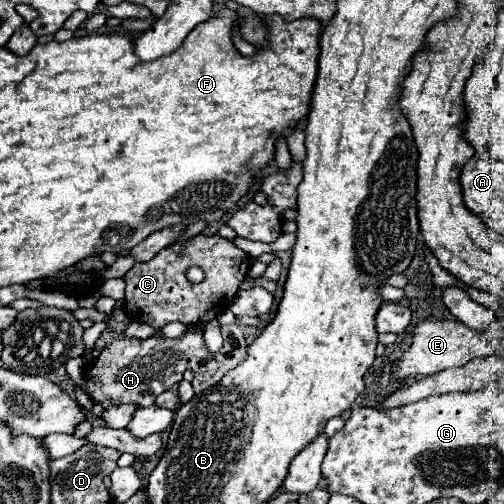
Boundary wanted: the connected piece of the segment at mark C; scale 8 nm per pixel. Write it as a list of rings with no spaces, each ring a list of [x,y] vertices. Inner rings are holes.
[[[198,234],[194,238],[174,242],[172,246],[160,250],[148,262],[136,262],[128,274],[124,276],[126,282],[126,296],[124,296],[124,310],[130,320],[138,320],[150,324],[156,334],[162,334],[162,328],[168,322],[182,322],[186,326],[202,326],[232,304],[238,294],[240,284],[246,280],[250,266],[250,256],[236,248],[230,240],[214,234]],[[198,266],[204,270],[204,280],[200,284],[192,284],[186,278],[188,268]]]

